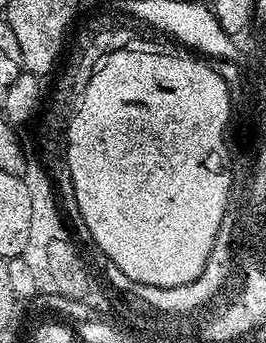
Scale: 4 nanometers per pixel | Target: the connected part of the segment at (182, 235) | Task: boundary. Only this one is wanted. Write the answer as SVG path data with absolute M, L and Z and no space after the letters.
M116 56L107 68L91 83L89 93L82 103L80 119L75 120L72 128L72 186L76 190L76 206L80 206L80 214L92 230L92 238L96 248L99 248L105 259L116 262L128 278L148 286L161 288L175 288L190 284L198 278L208 262L209 252L213 248L217 231L220 230L223 209L228 206L227 163L226 152L220 148L220 122L224 121L223 110L226 108L227 87L223 87L225 80L221 71L206 68L207 61L191 60L190 62L170 62L164 56Z

